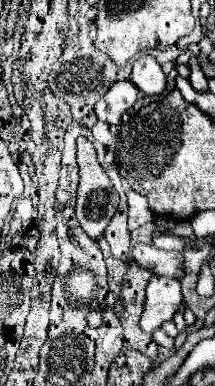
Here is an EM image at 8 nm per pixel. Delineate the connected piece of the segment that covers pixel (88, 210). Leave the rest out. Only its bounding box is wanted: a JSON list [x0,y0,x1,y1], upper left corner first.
[75,137,119,239]

